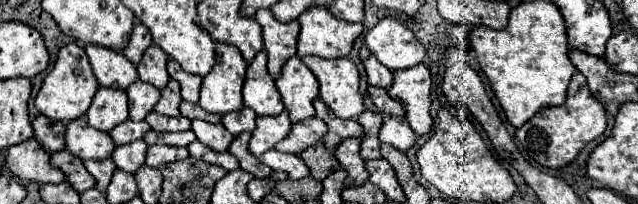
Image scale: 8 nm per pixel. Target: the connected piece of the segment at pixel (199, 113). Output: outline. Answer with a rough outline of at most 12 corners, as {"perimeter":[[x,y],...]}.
{"perimeter":[[180,103],[180,115],[220,123],[220,115],[208,113],[200,105]]}

